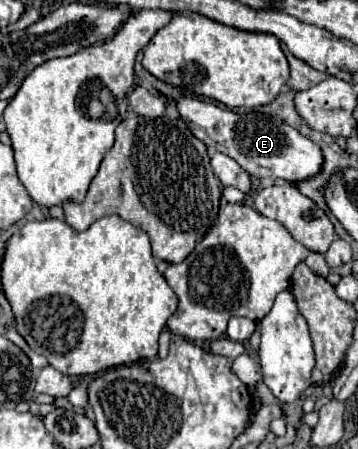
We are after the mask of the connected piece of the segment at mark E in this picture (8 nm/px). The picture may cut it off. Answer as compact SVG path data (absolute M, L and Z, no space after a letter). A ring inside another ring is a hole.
M175 96L173 104L177 106L181 118L187 124L191 124L193 128L205 130L205 134L199 134L199 136L203 138L209 150L231 156L251 176L257 176L257 178L271 176L287 182L299 182L321 170L323 154L319 146L313 144L309 138L301 136L293 126L289 126L281 118L275 118L269 114L257 114L257 112L235 112L219 104L191 98L191 96Z

